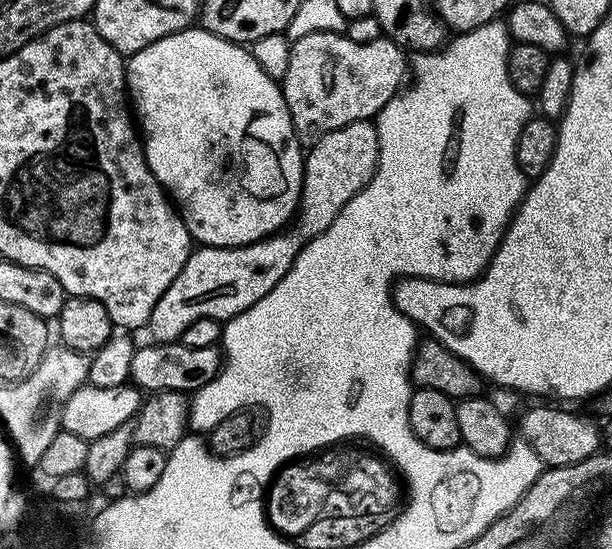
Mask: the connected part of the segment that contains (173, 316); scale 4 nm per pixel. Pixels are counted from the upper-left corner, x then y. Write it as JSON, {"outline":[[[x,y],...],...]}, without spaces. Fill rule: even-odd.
{"outline":[[[372,120],[350,122],[350,126],[342,126],[338,130],[330,130],[318,142],[307,149],[304,157],[304,181],[300,206],[291,225],[272,236],[247,244],[241,248],[210,248],[200,246],[188,255],[186,266],[182,266],[182,274],[170,282],[170,290],[158,298],[158,306],[154,306],[154,314],[148,319],[147,331],[152,331],[151,339],[156,342],[176,342],[181,339],[190,326],[190,322],[198,322],[198,318],[214,318],[227,322],[240,312],[247,312],[250,306],[258,303],[290,270],[290,266],[298,258],[298,254],[315,236],[322,234],[338,218],[342,206],[350,202],[372,180],[376,172],[376,163],[380,157],[380,135]]]}

